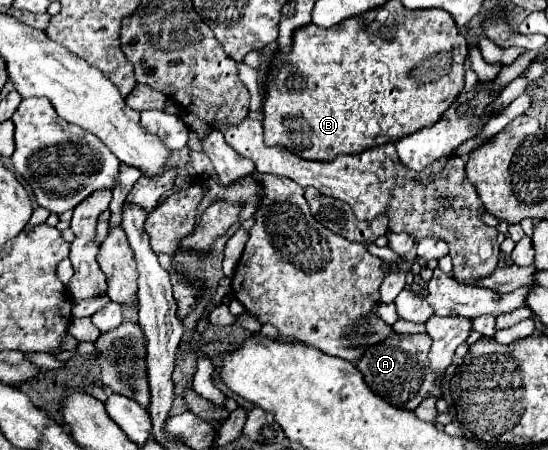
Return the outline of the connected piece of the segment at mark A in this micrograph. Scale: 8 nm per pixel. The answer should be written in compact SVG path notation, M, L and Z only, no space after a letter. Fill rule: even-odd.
M398 334L366 348L362 358L356 362L356 368L362 372L364 382L370 386L374 394L384 398L392 406L414 410L428 394L440 398L440 384L434 384L434 374L428 368L426 360L428 350L430 350L428 334Z

